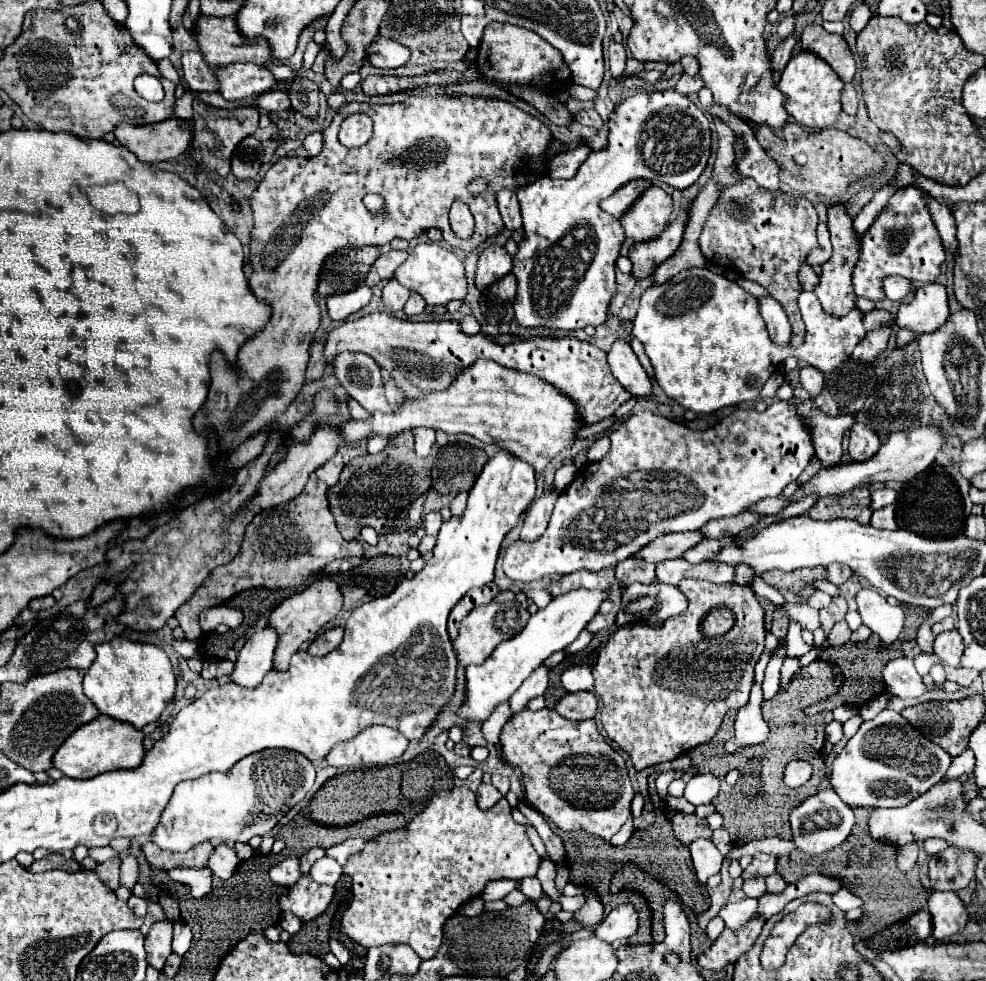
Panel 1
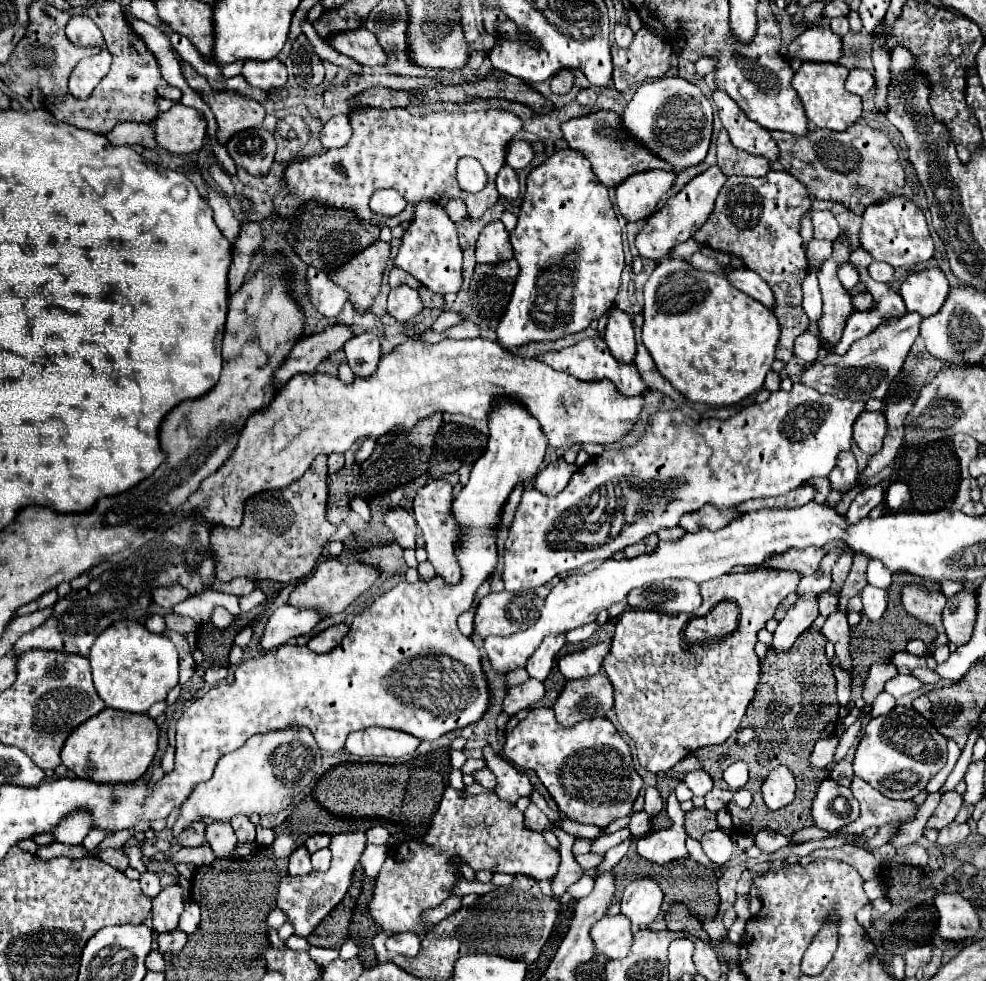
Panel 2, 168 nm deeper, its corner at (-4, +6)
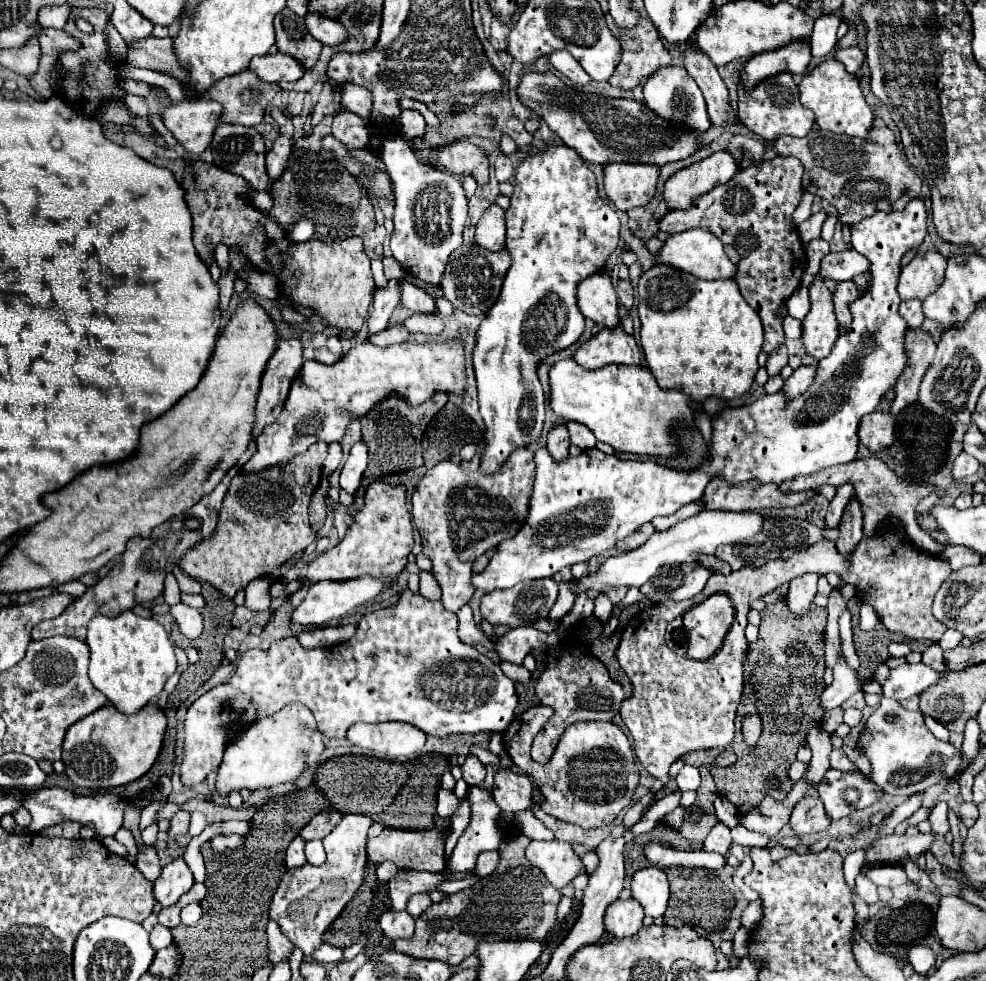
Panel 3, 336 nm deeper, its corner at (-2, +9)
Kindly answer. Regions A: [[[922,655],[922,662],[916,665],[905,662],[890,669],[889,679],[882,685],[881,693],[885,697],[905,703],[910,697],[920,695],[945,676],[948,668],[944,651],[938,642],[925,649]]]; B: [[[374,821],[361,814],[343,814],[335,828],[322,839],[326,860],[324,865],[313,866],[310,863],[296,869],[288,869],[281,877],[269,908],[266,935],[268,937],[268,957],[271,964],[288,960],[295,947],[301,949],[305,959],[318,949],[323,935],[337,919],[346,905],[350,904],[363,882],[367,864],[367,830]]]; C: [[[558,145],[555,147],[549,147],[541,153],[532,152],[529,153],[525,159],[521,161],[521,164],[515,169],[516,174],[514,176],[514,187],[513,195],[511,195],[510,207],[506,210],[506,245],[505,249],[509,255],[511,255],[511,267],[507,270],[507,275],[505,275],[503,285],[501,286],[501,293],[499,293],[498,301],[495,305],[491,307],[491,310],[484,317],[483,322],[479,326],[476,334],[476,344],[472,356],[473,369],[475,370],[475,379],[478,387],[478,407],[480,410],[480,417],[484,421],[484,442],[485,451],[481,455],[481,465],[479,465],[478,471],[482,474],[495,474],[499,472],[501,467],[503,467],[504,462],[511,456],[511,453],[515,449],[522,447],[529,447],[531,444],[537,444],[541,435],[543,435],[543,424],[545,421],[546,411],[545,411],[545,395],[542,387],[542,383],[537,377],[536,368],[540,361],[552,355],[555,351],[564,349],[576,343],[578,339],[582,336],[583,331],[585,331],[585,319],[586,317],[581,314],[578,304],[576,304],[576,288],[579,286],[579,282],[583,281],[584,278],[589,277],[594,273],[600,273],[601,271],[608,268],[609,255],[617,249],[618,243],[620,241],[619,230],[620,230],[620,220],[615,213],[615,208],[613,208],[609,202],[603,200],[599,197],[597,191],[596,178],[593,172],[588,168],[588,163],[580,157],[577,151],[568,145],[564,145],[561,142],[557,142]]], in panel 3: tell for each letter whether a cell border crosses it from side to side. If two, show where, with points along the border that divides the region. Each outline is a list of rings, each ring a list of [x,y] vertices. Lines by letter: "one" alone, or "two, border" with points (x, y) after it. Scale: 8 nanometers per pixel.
A: two, border (922, 661), (924, 664), (937, 670), (946, 667)
B: two, border (270, 920), (279, 927), (280, 931), (294, 947)
C: one

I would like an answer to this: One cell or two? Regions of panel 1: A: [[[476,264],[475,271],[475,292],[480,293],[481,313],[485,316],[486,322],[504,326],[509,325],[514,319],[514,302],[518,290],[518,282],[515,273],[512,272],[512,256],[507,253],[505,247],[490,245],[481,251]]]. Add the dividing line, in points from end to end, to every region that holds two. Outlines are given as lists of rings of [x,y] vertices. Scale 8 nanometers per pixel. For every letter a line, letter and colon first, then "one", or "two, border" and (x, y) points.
A: two, border (511, 272), (494, 281), (480, 293)

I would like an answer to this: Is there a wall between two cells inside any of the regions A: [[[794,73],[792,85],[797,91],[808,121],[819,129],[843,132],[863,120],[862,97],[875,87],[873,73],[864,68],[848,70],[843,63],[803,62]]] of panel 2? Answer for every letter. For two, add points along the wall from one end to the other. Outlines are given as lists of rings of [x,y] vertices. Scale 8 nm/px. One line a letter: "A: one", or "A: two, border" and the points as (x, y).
A: two, border (850, 70), (844, 81), (844, 86), (848, 91), (857, 93), (861, 97)

